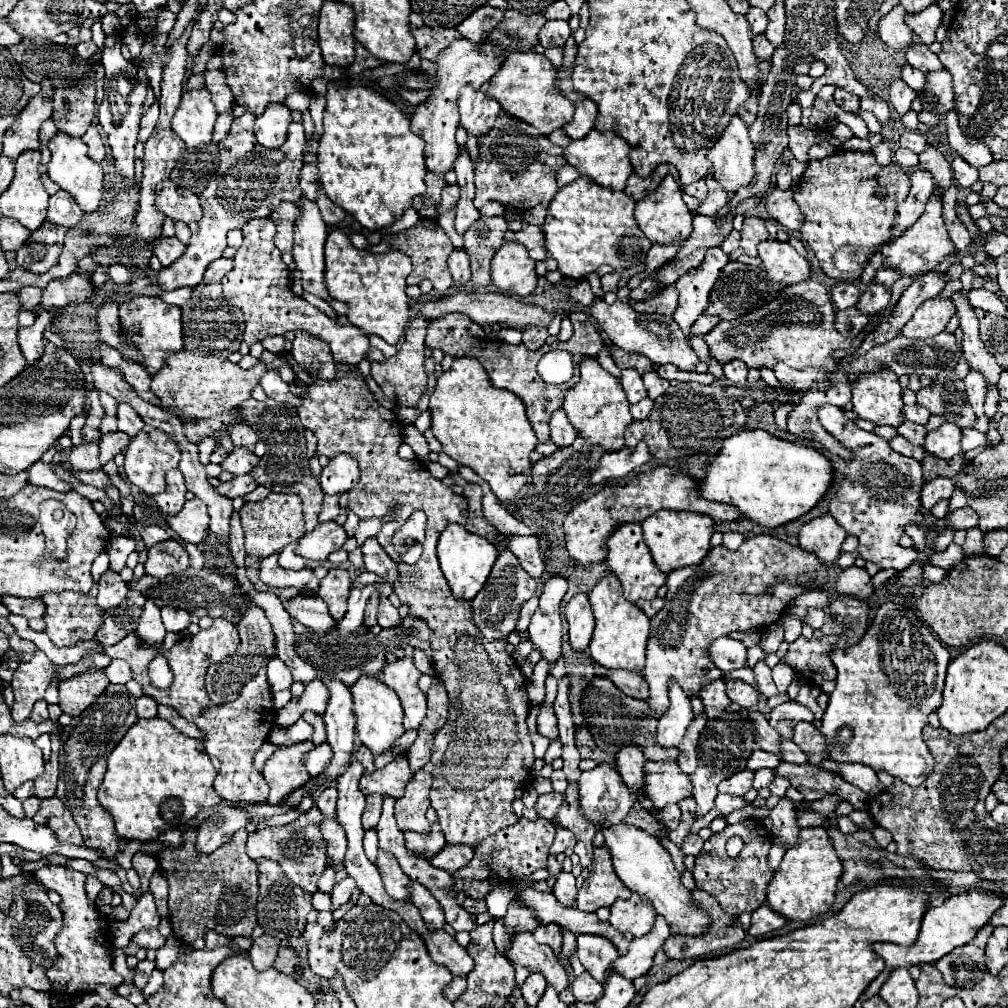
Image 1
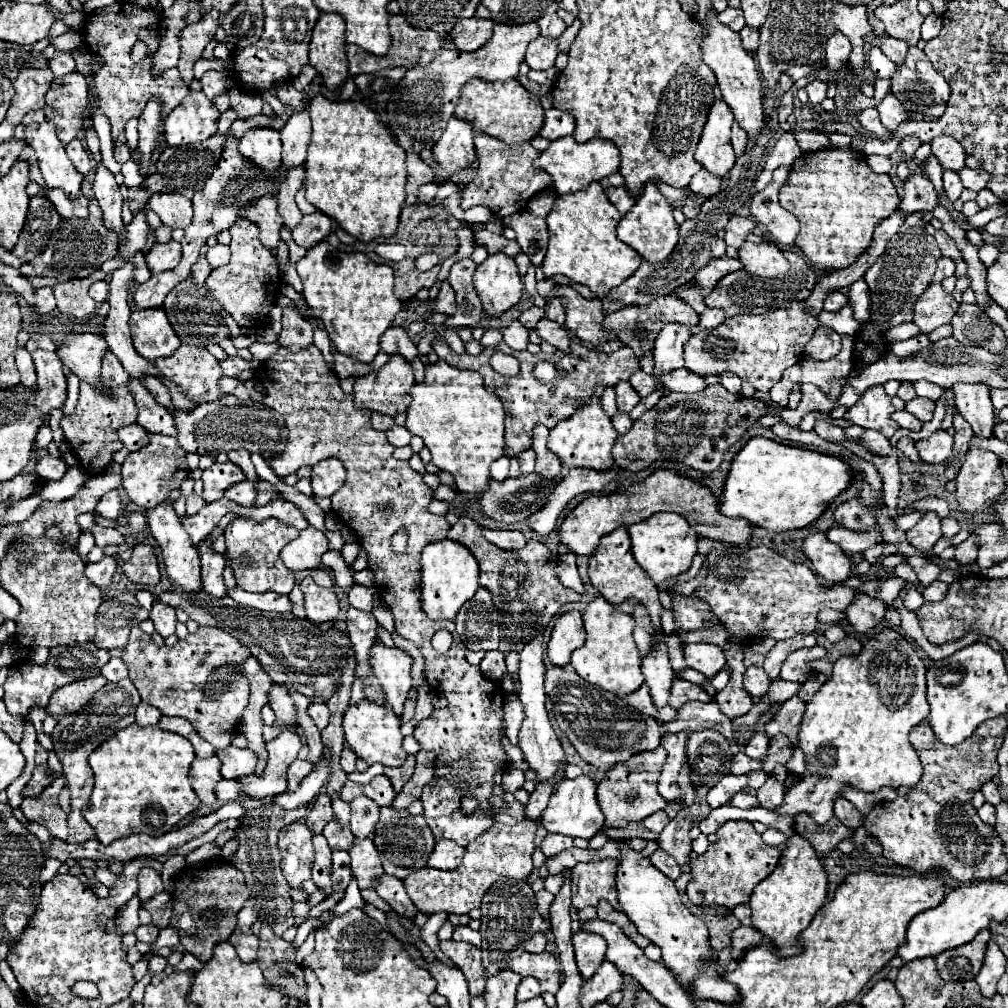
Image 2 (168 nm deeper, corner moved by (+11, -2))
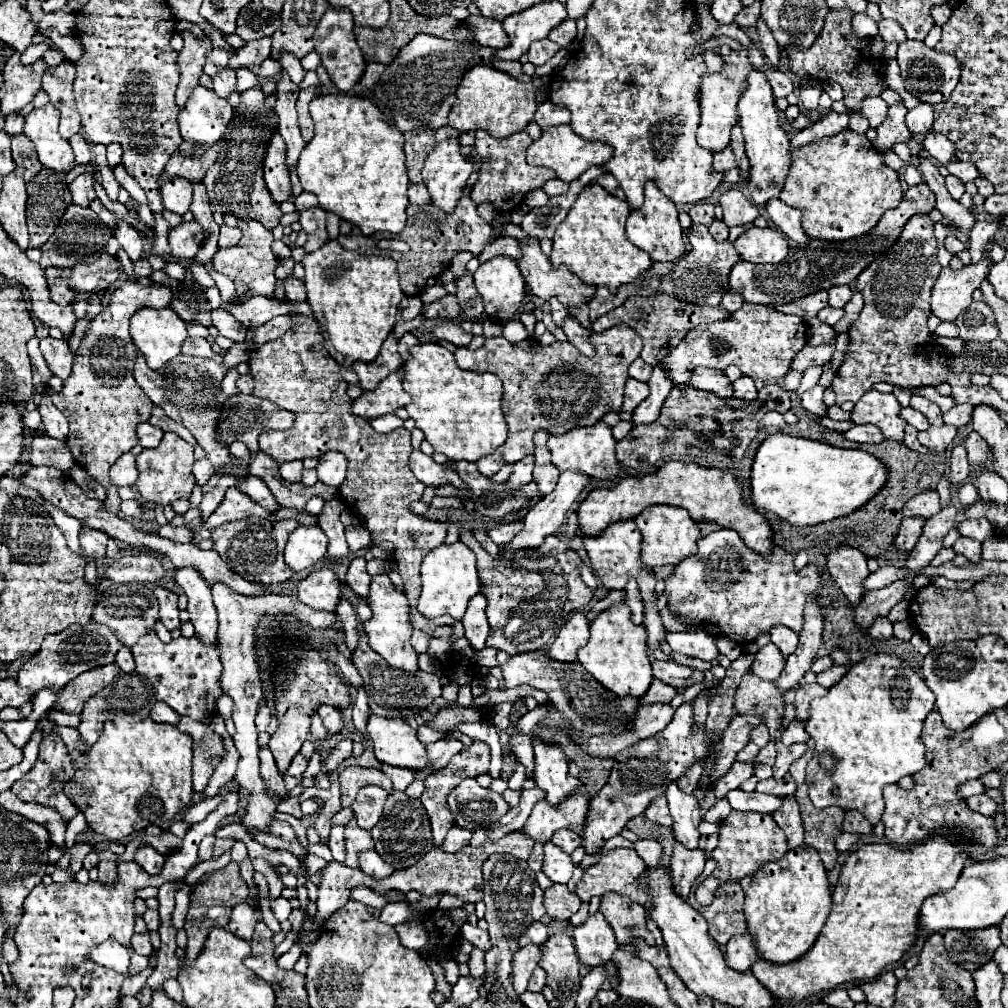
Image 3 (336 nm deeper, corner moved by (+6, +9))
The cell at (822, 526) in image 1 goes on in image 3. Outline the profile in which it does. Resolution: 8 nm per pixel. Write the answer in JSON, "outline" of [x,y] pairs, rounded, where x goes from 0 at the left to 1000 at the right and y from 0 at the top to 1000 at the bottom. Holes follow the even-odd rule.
{"outline":[[[831,541],[817,555],[819,555],[819,563],[821,563],[821,568],[825,570],[825,574],[833,580],[833,584],[841,592],[841,596],[845,600],[849,600],[851,592],[855,592],[855,588],[857,588],[855,574],[859,574],[863,570],[863,566],[859,563],[859,553],[843,541]]]}

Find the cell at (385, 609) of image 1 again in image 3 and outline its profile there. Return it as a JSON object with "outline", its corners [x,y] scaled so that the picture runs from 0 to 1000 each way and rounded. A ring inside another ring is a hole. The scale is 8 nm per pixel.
{"outline":[[[355,551],[345,568],[343,568],[343,580],[357,592],[365,592],[365,582],[367,582],[367,568],[363,566],[363,555],[359,551]]]}

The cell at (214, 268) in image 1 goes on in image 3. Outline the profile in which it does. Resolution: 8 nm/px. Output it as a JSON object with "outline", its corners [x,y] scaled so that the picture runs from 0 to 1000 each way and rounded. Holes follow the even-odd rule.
{"outline":[[[224,223],[218,225],[218,235],[216,235],[216,245],[218,247],[232,245],[236,239],[238,239],[238,227],[236,225],[232,225],[232,227],[224,225]]]}

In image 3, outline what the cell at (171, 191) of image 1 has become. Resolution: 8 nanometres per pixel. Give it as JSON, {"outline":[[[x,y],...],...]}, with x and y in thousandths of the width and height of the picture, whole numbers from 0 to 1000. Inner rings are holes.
{"outline":[[[173,176],[165,184],[159,186],[159,193],[163,199],[163,207],[183,213],[190,201],[190,182],[181,176]]]}

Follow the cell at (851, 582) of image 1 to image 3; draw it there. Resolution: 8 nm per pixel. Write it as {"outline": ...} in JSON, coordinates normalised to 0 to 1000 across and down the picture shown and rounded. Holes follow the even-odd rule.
{"outline":[[[869,612],[867,618],[863,620],[861,628],[869,634],[881,634],[881,632],[885,632],[885,618],[881,616],[881,612]]]}

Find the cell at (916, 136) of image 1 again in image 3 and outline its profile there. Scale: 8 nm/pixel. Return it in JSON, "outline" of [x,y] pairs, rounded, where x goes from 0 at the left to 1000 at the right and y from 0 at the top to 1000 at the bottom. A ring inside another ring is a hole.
{"outline":[[[913,102],[911,106],[903,108],[899,114],[899,124],[905,134],[921,132],[925,120],[927,120],[927,108],[921,102]]]}

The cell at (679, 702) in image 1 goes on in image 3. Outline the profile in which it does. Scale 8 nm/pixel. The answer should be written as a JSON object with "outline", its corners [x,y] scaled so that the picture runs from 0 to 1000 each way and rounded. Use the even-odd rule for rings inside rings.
{"outline":[[[623,515],[623,517],[613,517],[613,519],[603,521],[593,533],[579,533],[579,545],[583,547],[589,568],[595,572],[595,576],[601,584],[619,584],[625,574],[633,576],[635,586],[637,586],[637,594],[641,600],[641,604],[639,604],[639,624],[643,626],[641,644],[643,644],[643,648],[649,648],[649,646],[657,644],[657,636],[661,636],[663,626],[659,624],[655,608],[651,604],[653,592],[651,592],[649,582],[651,582],[653,574],[649,572],[647,566],[639,566],[639,559],[635,555],[635,537],[637,537],[635,525],[631,523],[631,519],[627,515]]]}

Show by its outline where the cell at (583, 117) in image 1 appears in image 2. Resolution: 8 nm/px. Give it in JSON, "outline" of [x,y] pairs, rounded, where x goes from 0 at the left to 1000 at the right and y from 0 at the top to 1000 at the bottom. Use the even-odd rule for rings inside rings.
{"outline":[[[545,107],[541,111],[541,123],[537,125],[535,135],[543,137],[543,139],[553,139],[559,135],[564,135],[570,127],[570,119],[568,115],[564,115],[563,111],[557,111],[553,107]]]}

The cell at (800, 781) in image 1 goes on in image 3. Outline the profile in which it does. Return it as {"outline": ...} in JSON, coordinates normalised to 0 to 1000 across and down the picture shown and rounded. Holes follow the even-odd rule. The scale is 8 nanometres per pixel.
{"outline":[[[841,803],[839,805],[839,813],[837,813],[837,824],[843,824],[843,826],[857,826],[861,828],[865,824],[865,818],[857,813],[857,809],[849,803]]]}

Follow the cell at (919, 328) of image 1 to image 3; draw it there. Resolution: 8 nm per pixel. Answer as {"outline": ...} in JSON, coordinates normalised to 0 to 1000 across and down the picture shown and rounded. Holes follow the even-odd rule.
{"outline":[[[980,259],[958,263],[954,269],[937,265],[925,285],[925,311],[935,318],[946,318],[958,303],[964,299],[964,289],[972,285],[972,279],[980,273]]]}

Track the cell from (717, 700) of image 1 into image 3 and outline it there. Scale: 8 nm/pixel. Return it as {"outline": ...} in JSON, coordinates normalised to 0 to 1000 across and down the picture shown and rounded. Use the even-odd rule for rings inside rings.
{"outline":[[[649,656],[647,658],[649,672],[659,676],[661,680],[667,680],[671,684],[679,684],[681,676],[687,672],[687,664],[681,660],[673,660],[669,656]]]}

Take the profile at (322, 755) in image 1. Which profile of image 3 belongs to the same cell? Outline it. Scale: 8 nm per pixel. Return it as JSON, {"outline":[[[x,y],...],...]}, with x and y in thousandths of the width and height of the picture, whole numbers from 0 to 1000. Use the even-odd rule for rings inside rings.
{"outline":[[[296,747],[296,749],[290,753],[290,757],[288,757],[288,761],[286,761],[284,769],[282,769],[284,785],[288,785],[288,783],[292,783],[296,777],[300,777],[300,769],[302,769],[304,761],[306,761],[306,753],[304,753],[300,747]]]}

